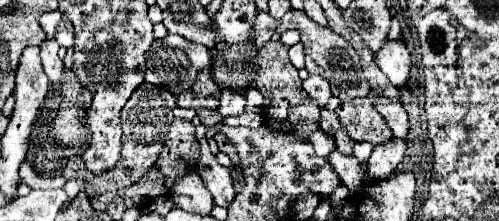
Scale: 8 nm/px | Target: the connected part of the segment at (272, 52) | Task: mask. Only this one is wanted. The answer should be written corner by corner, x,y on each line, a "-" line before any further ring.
268,41
258,51
258,79
256,89
264,95
262,115
264,117
278,117
286,121
286,111
290,105
296,105
304,99
308,99
306,91
302,89
302,81
298,77
298,69
288,59
288,47
282,41

